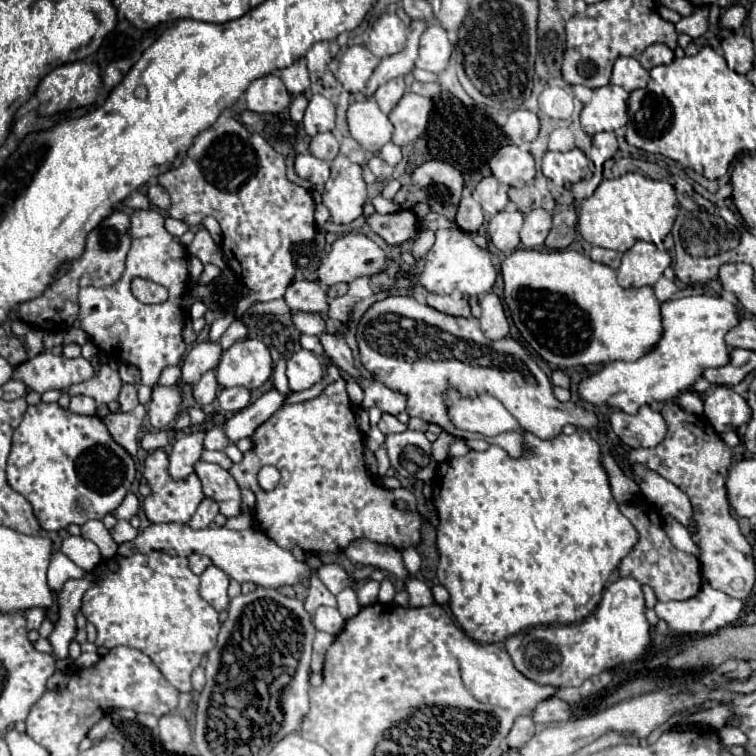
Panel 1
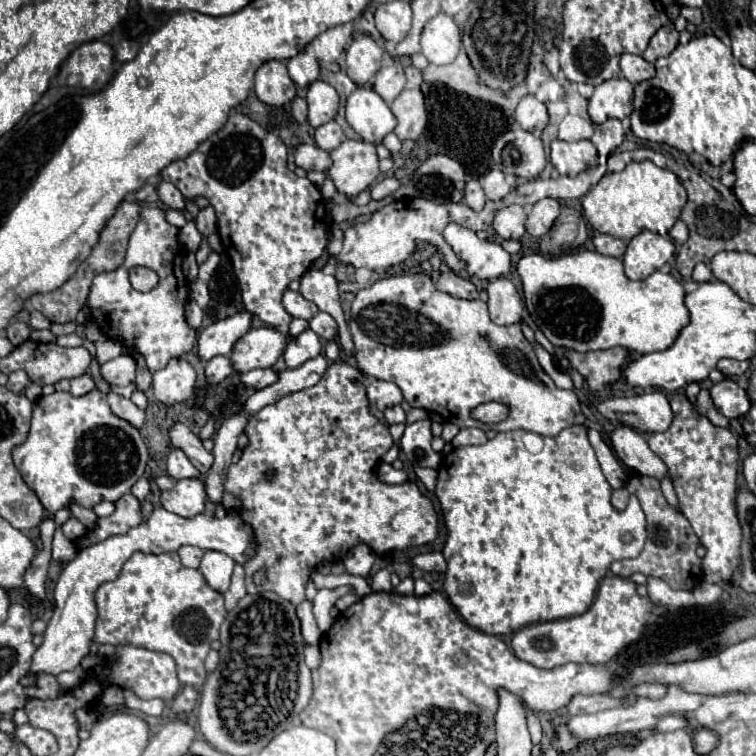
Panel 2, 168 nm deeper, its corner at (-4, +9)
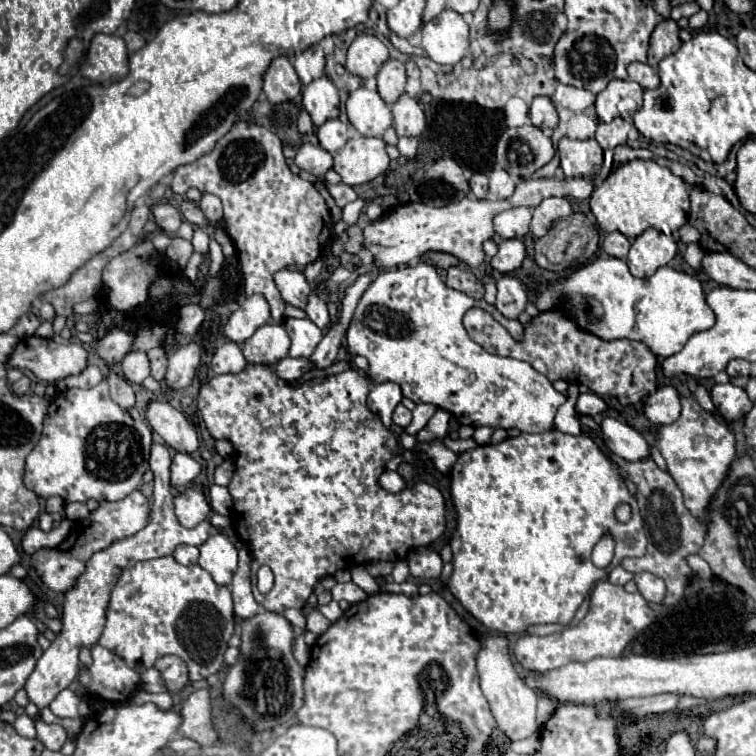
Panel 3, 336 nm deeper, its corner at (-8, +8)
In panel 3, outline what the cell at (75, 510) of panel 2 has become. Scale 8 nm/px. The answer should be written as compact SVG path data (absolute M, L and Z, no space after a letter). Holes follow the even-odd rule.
M67 503L65 505L65 515L71 521L83 521L83 519L87 519L91 515L91 511L83 503Z

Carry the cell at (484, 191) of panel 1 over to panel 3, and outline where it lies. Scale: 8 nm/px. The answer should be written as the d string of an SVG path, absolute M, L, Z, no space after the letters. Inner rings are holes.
M499 169L499 171L489 173L489 195L487 195L489 201L507 199L513 195L513 189L515 189L515 183L507 175L507 171Z

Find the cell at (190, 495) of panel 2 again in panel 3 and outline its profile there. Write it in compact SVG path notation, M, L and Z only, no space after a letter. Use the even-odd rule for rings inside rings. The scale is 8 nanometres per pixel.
M187 487L183 493L175 497L175 513L183 527L195 527L203 519L209 517L209 503L205 495L193 487Z

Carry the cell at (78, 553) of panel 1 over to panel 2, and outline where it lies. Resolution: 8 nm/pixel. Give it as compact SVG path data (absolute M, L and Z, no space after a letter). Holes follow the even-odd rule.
M69 518L65 524L63 524L63 534L65 538L73 540L75 542L75 536L83 536L83 524L77 520L77 518Z

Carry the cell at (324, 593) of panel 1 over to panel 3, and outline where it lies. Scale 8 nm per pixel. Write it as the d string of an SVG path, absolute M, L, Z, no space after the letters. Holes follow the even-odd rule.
M287 609L283 615L285 615L291 623L293 623L293 627L297 627L297 629L305 631L305 625L307 625L307 615L305 615L301 609Z

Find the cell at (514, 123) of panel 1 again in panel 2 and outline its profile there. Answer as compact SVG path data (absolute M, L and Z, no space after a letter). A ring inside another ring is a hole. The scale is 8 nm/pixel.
M525 96L515 110L515 120L523 130L529 132L541 132L549 124L549 114L543 102L539 102L535 96Z

